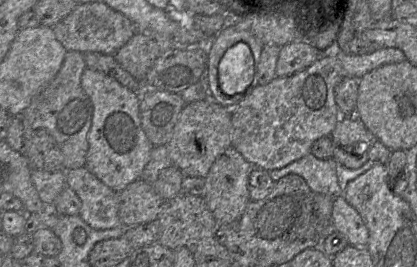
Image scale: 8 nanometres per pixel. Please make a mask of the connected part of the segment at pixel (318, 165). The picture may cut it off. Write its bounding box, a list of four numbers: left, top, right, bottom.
[268,154,343,199]

